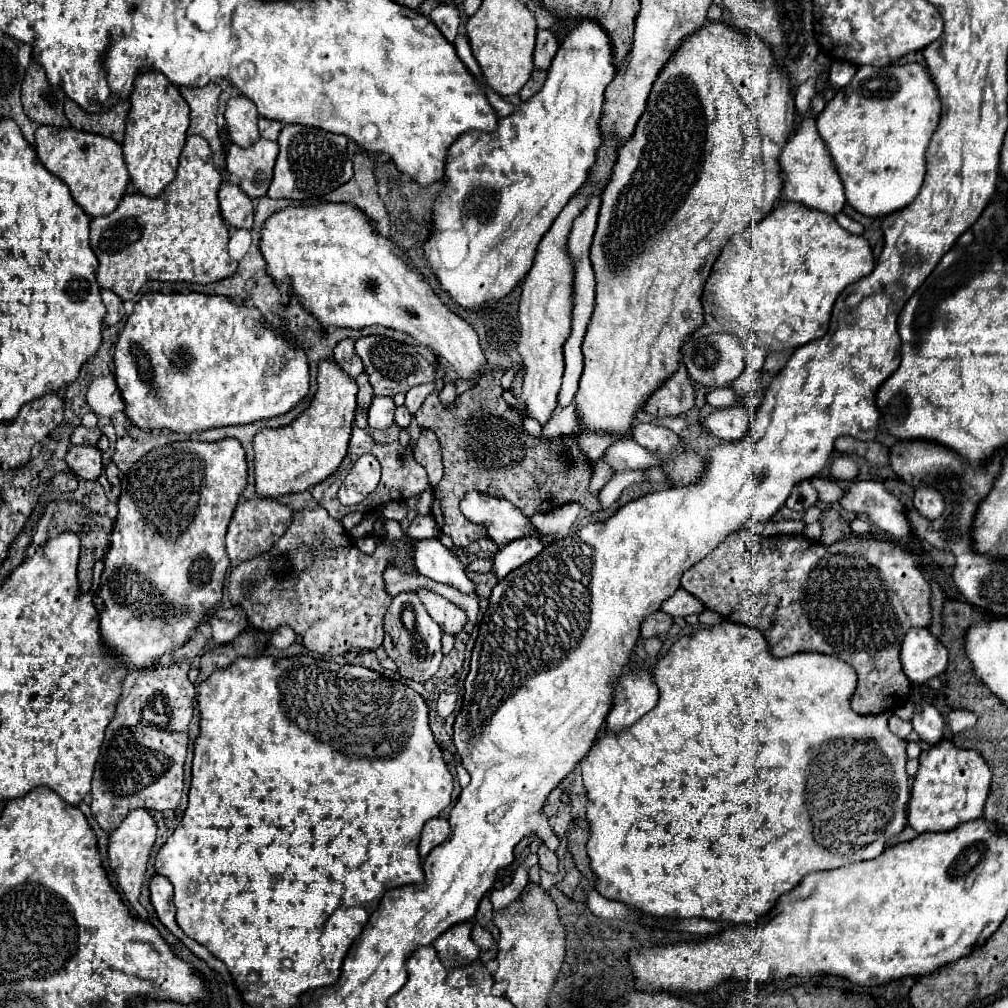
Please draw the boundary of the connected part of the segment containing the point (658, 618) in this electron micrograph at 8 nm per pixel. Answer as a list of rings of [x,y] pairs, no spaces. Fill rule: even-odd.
[[[655,612],[651,616],[647,616],[641,624],[641,638],[653,638],[653,636],[661,636],[665,632],[669,632],[669,628],[673,626],[673,618],[665,612]]]

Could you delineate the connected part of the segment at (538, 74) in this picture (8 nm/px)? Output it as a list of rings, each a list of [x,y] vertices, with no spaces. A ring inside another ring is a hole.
[[[533,70],[533,74],[531,74],[531,78],[529,78],[529,82],[525,84],[525,88],[519,92],[519,96],[521,96],[521,100],[529,100],[543,84],[545,84],[545,76],[547,76],[547,70]]]

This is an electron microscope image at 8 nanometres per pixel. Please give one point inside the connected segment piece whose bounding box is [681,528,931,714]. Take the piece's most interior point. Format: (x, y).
(855, 600)

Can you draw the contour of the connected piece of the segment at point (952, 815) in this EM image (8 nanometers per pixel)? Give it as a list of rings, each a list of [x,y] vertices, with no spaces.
[[[949,740],[923,750],[919,756],[919,772],[913,780],[911,800],[907,808],[907,824],[917,832],[947,832],[963,822],[977,820],[983,814],[985,798],[991,786],[989,766],[979,758],[977,752],[961,750]]]

